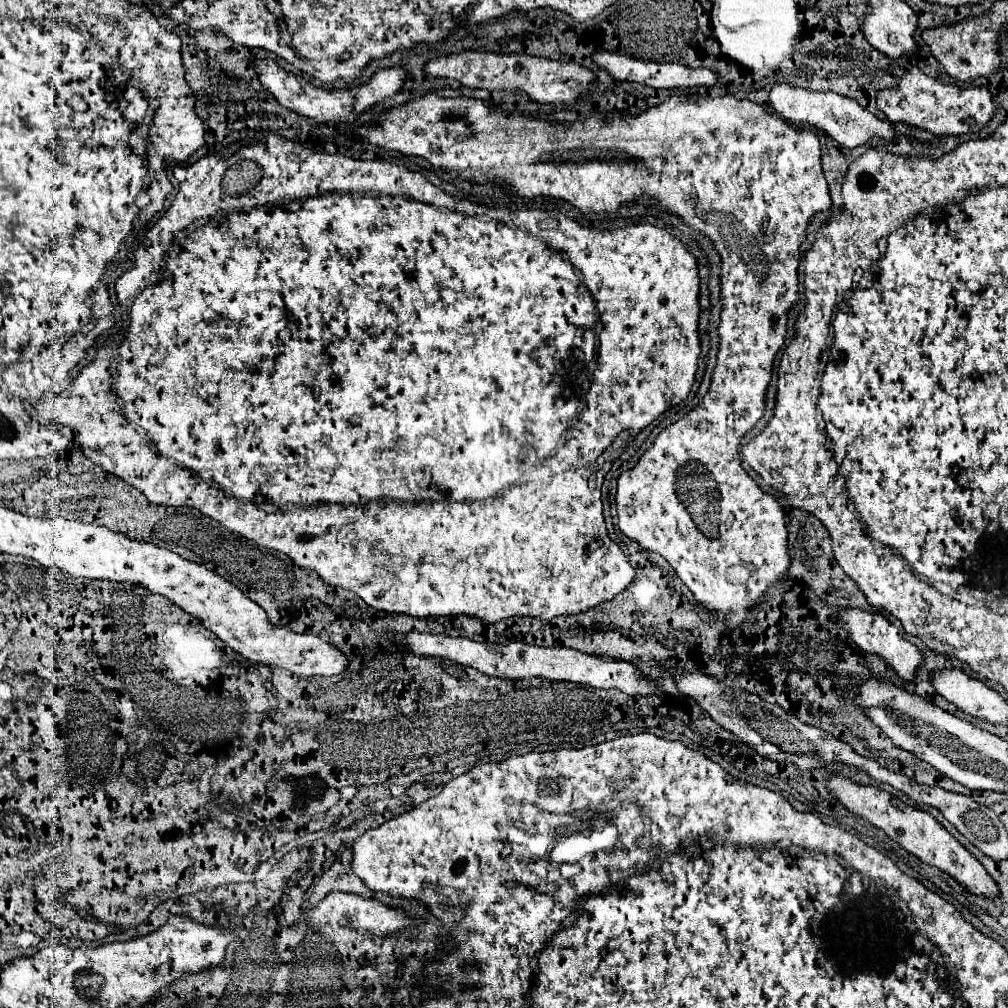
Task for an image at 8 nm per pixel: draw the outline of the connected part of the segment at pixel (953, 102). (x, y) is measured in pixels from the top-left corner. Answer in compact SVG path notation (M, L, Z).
M915 67L913 73L909 71L899 79L899 85L879 91L877 109L883 111L889 121L903 121L907 125L927 129L935 135L961 135L961 133L977 133L993 117L995 105L985 87L965 89L941 83L925 75L919 67Z

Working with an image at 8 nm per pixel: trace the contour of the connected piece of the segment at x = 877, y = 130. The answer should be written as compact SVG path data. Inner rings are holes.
M775 83L769 95L771 105L775 107L777 115L793 121L793 123L809 123L821 131L825 131L829 137L833 137L843 147L859 147L869 143L871 137L885 137L893 139L895 131L887 119L877 119L869 111L865 111L859 103L855 103L853 97L845 97L833 91L811 91L803 87L791 87L787 83Z

